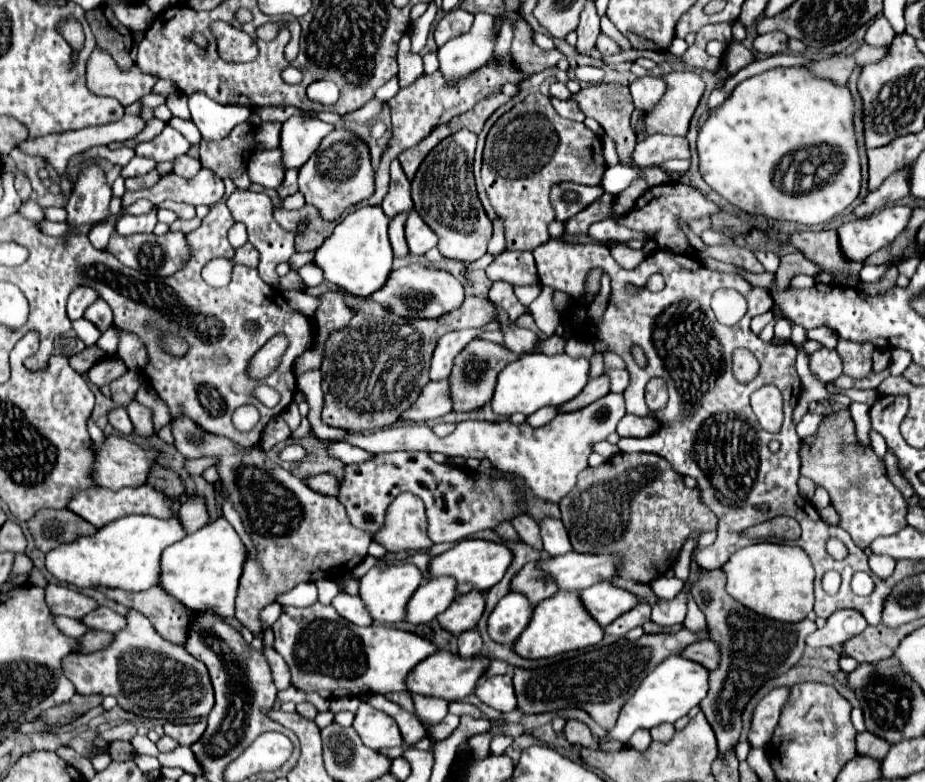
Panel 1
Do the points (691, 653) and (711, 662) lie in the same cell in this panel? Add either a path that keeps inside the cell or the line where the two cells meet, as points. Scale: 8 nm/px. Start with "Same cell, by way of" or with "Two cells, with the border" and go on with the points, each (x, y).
Same cell, by way of (701, 657)

